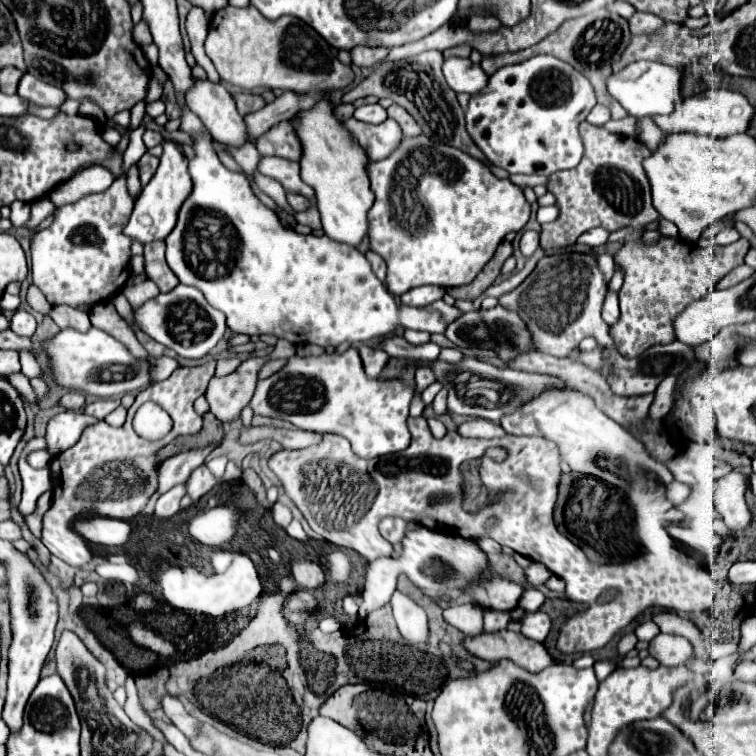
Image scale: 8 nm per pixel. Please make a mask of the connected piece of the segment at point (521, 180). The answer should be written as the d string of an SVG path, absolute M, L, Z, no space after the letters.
M516 174L516 176L510 176L510 180L514 184L518 184L520 188L524 186L536 186L536 184L546 184L546 176L522 176L522 174Z

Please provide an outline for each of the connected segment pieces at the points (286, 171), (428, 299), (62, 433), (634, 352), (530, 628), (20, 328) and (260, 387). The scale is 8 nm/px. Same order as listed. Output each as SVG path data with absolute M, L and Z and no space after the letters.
M264 156L258 162L258 172L278 180L284 186L286 192L314 194L314 190L306 182L302 182L298 162L290 162L290 160L284 160L284 158L266 158Z
M418 286L418 288L412 288L408 290L408 298L402 302L408 302L408 306L428 306L436 300L440 300L444 296L444 288L438 288L438 286Z
M66 410L56 414L50 422L48 422L48 452L54 456L58 452L64 452L66 448L74 446L82 434L84 428L96 424L98 418L88 416L84 412L74 412L74 410Z
M662 238L658 244L654 246L646 246L640 240L634 242L626 242L620 252L616 254L616 262L624 268L624 284L618 292L620 298L620 320L616 322L616 326L612 328L612 340L616 340L616 348L622 356L626 358L634 358L640 356L644 350L648 350L650 346L656 344L670 344L674 338L674 328L672 328L672 320L694 300L700 300L704 296L708 296L716 284L736 266L744 264L744 256L750 250L750 242L740 238L734 244L728 246L710 246L710 248L700 248L692 242L684 242L680 238Z
M544 612L528 614L526 618L520 620L520 624L522 624L522 634L536 642L544 642L544 638L550 630L550 618Z
M16 310L14 316L12 316L12 326L10 326L10 330L12 330L14 334L18 334L18 336L30 338L30 336L34 334L34 330L36 330L36 320L34 320L34 316L32 316L30 312L26 312L26 310Z
M351 347L342 354L324 352L310 358L292 356L286 366L270 378L258 380L252 410L258 416L292 422L300 430L342 434L350 440L358 456L378 458L408 448L410 432L406 418L410 400L412 390L404 384L366 378L359 353Z

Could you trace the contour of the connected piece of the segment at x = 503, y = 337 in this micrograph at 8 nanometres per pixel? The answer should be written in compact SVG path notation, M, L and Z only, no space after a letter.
M496 304L490 310L474 310L466 312L458 320L454 320L446 328L446 338L452 340L458 348L486 348L494 350L502 362L508 364L512 356L518 356L518 352L532 352L532 336L528 336L528 328L524 328L524 320L516 316L516 312L508 312L508 308L500 308Z

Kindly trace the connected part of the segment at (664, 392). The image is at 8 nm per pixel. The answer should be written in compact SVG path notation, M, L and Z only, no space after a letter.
M666 376L654 392L654 402L650 406L650 418L662 420L670 412L672 402L674 402L674 390L676 390L676 378Z

